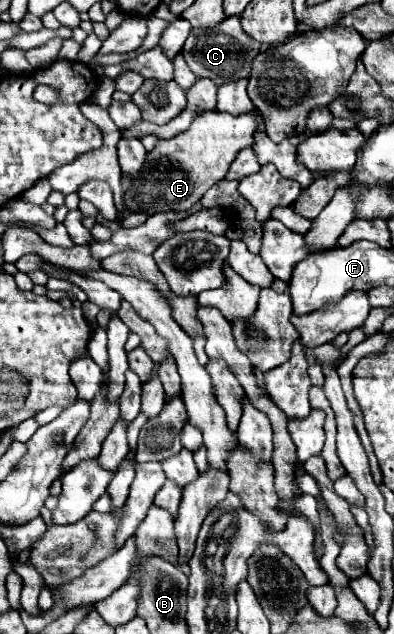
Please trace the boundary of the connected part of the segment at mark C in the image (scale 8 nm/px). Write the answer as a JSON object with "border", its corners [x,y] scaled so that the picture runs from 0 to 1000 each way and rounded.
{"border":[[[579,25],[569,28],[558,38],[538,41],[538,44],[487,44],[462,88],[472,95],[472,101],[482,104],[482,110],[503,120],[503,123],[533,123],[548,132],[569,132],[574,126],[614,126],[635,120],[635,104],[645,88],[660,82],[665,69],[640,63],[609,38],[604,25]]]}

